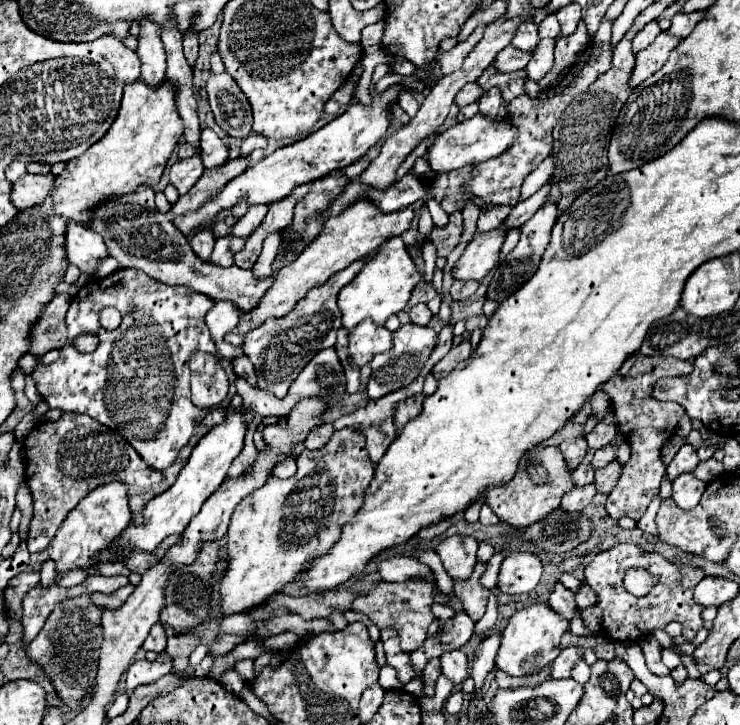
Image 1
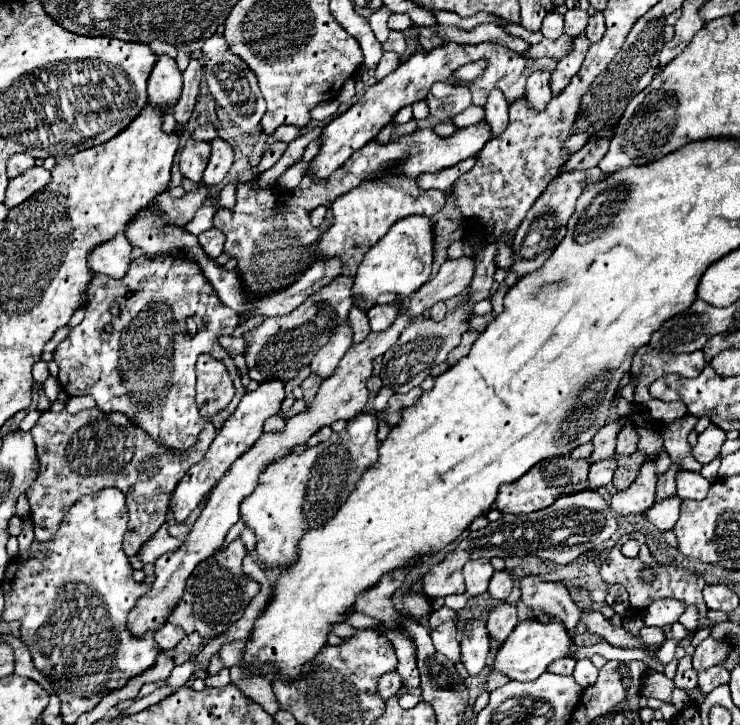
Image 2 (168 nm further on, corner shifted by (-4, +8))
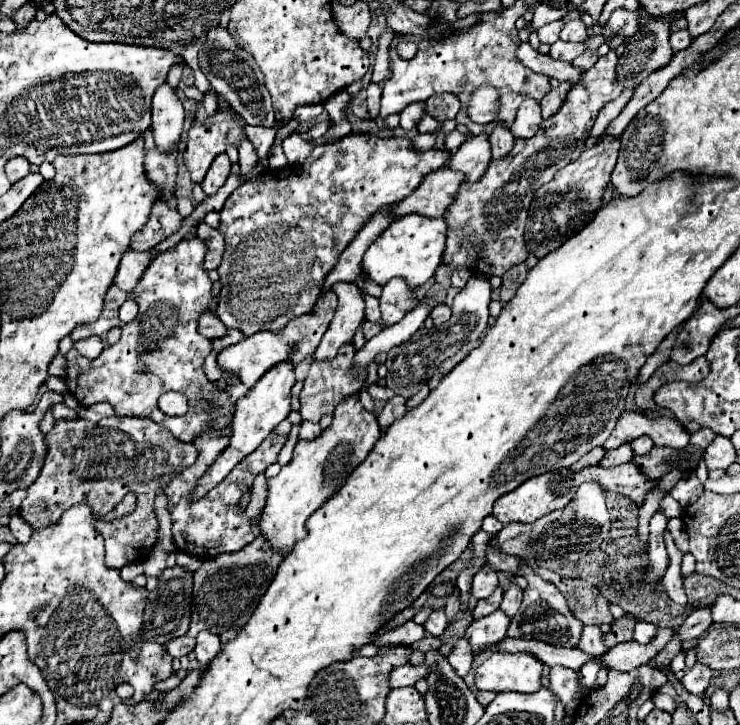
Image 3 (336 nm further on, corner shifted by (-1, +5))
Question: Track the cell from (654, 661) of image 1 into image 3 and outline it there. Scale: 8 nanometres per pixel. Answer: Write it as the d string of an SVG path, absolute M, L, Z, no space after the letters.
M638 621L634 627L634 641L650 643L654 639L654 633L656 633L656 625L646 623L646 621Z

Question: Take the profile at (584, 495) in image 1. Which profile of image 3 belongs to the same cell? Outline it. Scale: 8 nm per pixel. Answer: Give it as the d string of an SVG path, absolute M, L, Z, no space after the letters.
M622 443L618 449L606 451L606 455L600 461L600 465L602 467L614 467L614 465L622 465L626 461L632 461L632 457L634 457L634 451L632 451L630 443Z

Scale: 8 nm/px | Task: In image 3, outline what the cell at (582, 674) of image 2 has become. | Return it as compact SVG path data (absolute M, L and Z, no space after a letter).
M590 659L590 663L586 663L586 665L580 669L580 679L582 679L582 683L584 683L586 687L592 687L594 681L596 681L598 671L600 671L600 665Z

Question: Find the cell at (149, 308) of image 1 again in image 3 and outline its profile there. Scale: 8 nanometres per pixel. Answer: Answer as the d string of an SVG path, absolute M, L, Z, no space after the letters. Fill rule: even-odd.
M192 237L180 241L174 249L160 253L142 275L136 291L126 293L112 285L106 293L100 319L90 325L78 327L70 335L72 341L80 341L90 335L98 335L104 341L104 351L92 361L82 357L76 349L70 349L70 353L66 355L66 385L70 395L74 395L80 405L88 407L106 401L116 409L118 415L148 417L170 429L172 435L180 441L192 441L194 435L208 431L208 423L210 427L224 429L226 423L232 421L232 411L226 411L226 407L218 409L218 415L214 415L218 419L214 421L210 419L210 415L206 415L206 407L202 407L202 403L210 403L216 399L216 383L208 381L202 369L206 355L212 351L212 341L196 331L200 313L210 309L214 301L210 295L212 281L202 267L206 251L208 249L204 241ZM126 299L134 299L140 307L138 317L130 323L122 323L118 319L118 305L122 305ZM112 327L122 329L122 337L116 345L110 345L106 341L106 333ZM166 391L178 391L186 395L186 415L168 417L158 409L156 401Z

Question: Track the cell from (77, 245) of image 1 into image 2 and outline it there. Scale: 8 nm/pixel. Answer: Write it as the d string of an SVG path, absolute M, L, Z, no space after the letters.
M123 234L113 236L105 244L97 244L93 252L89 252L89 268L95 274L107 274L111 278L121 278L127 272L131 262L131 244Z

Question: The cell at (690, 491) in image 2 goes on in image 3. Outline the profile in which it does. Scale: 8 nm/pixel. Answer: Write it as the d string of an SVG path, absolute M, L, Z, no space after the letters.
M690 473L688 477L684 477L684 479L680 479L680 481L676 483L676 487L670 491L670 495L672 495L682 507L688 507L690 503L694 503L694 501L702 495L702 491L704 491L702 483L698 481L698 477L696 477L694 473Z

